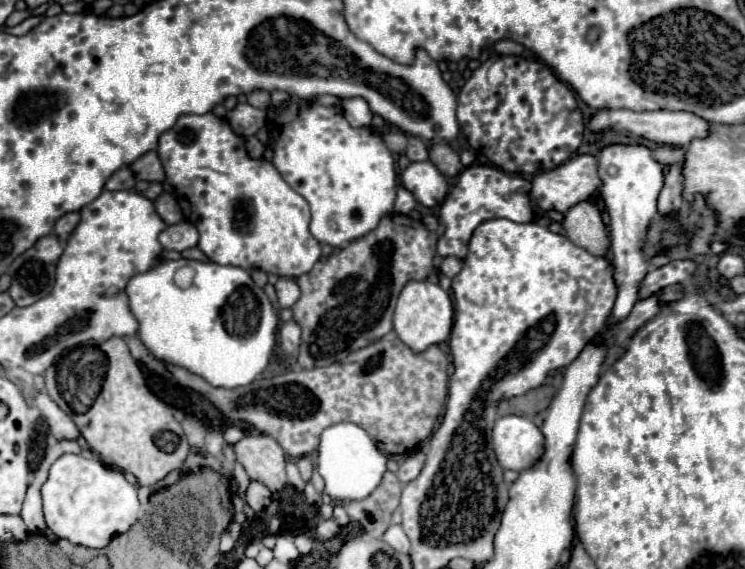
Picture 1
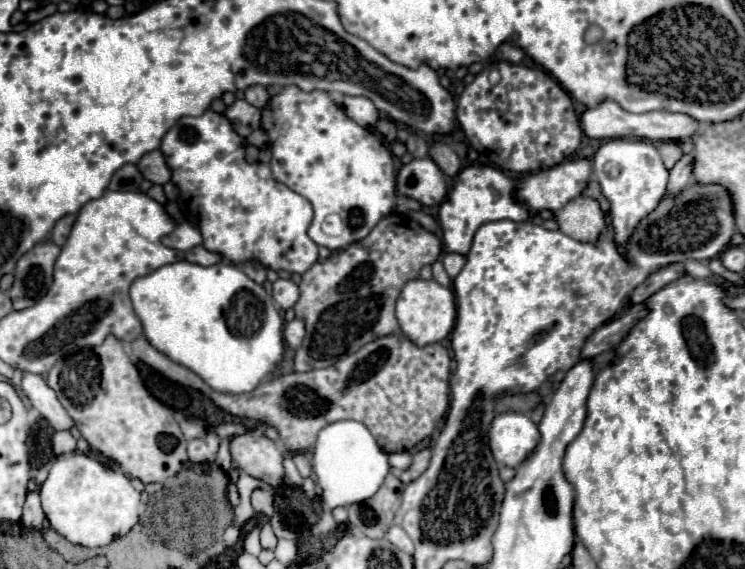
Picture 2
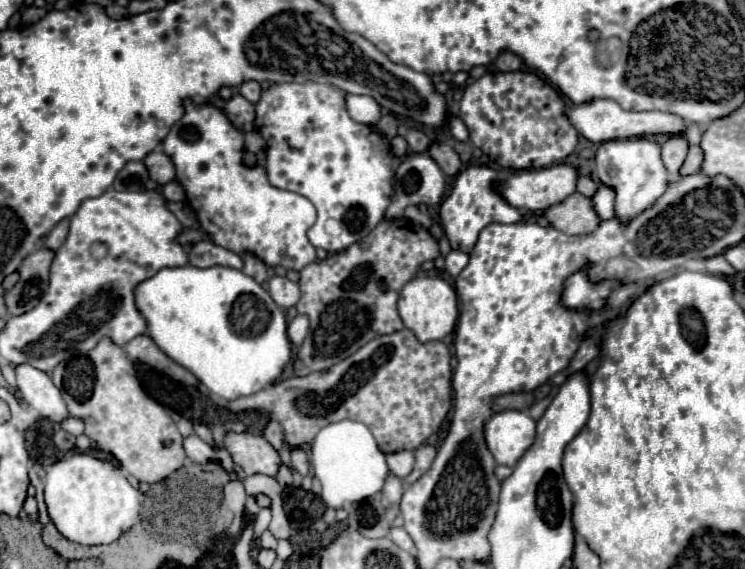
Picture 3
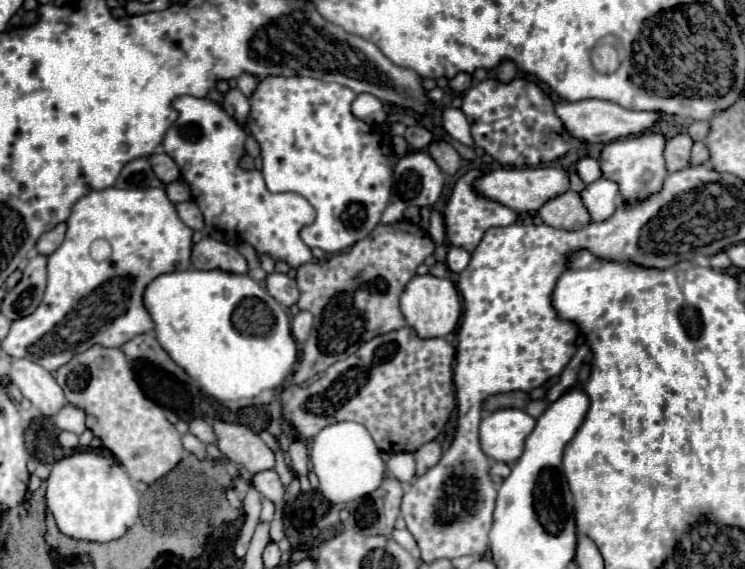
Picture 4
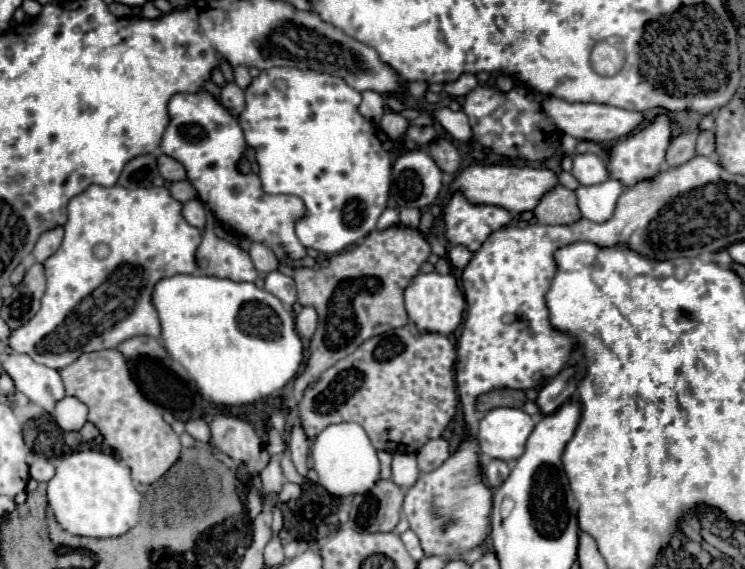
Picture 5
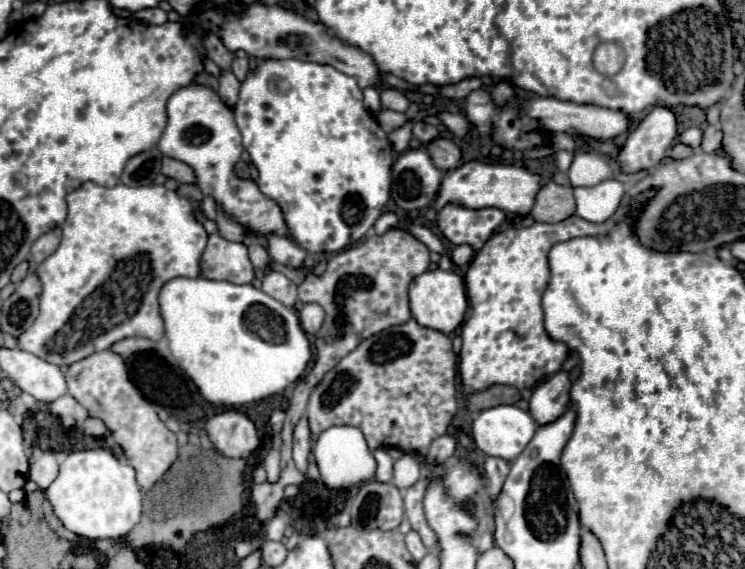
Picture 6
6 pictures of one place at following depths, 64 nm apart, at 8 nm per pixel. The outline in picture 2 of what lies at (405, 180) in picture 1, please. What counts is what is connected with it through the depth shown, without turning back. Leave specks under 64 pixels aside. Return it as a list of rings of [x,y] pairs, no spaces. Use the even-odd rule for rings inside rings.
[[[414,158],[404,164],[396,178],[396,194],[424,206],[436,206],[446,196],[446,182],[432,158]]]

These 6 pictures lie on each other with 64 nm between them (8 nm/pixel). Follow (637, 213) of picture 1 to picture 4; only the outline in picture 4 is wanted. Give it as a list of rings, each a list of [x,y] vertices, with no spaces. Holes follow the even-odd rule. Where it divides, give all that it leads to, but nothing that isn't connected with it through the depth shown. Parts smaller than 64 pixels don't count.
[[[646,132],[626,140],[614,140],[602,150],[602,158],[600,158],[602,174],[604,178],[614,180],[620,186],[620,194],[628,202],[644,200],[662,188],[662,180],[668,174],[664,166],[664,146],[666,146],[666,138],[660,132]]]

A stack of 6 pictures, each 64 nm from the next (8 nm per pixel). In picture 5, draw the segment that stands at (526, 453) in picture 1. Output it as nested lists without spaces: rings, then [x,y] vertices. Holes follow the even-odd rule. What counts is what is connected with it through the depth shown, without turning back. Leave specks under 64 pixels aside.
[[[494,408],[478,420],[476,442],[488,458],[516,460],[532,434],[536,420],[520,408]]]

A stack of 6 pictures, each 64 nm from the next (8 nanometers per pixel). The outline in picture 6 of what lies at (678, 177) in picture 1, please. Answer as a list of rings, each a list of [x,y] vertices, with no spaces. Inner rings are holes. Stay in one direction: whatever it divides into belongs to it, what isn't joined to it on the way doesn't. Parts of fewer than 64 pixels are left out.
[[[706,126],[704,128],[704,140],[702,140],[702,150],[704,152],[716,152],[722,148],[722,140],[724,140],[724,132],[716,126]]]

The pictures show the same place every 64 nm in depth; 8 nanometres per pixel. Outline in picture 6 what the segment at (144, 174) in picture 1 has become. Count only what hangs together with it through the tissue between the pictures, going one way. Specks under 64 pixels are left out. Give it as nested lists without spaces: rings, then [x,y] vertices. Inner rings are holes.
[[[164,158],[162,160],[162,172],[164,172],[164,176],[178,180],[180,184],[194,184],[196,186],[196,174],[192,172],[192,168],[188,164],[184,164],[180,160]]]

